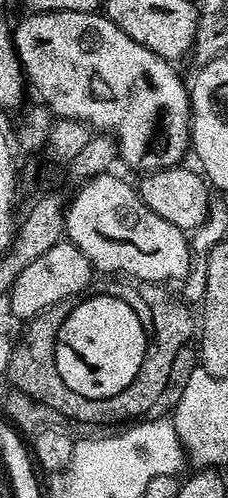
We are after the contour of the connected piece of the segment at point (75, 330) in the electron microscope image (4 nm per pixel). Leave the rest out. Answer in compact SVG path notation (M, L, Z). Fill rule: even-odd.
M110 294L90 296L68 311L57 334L57 374L61 374L61 382L69 390L77 390L85 398L110 400L137 378L147 354L149 332L121 298Z

